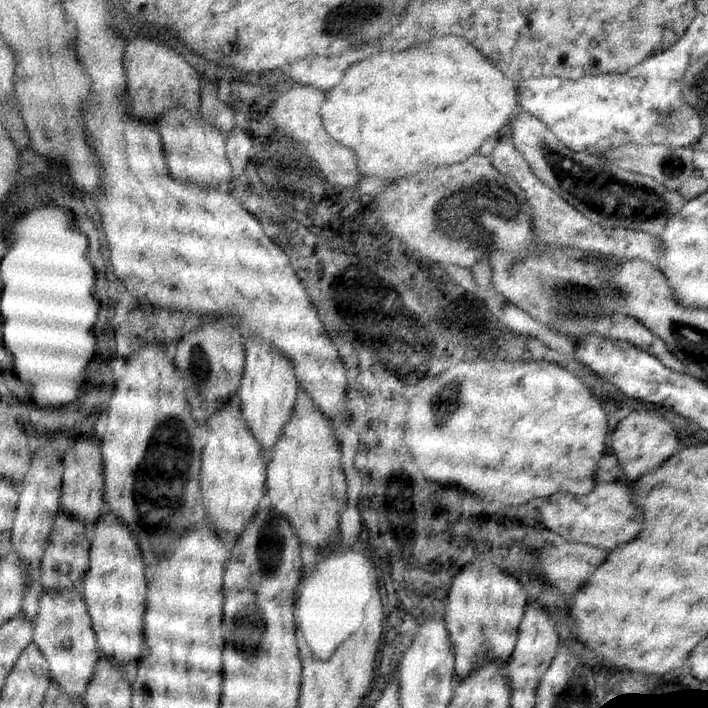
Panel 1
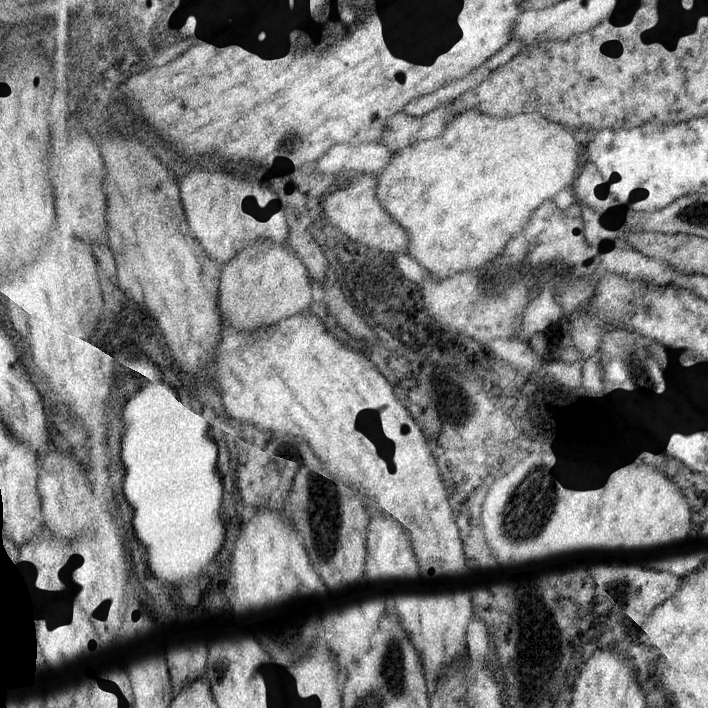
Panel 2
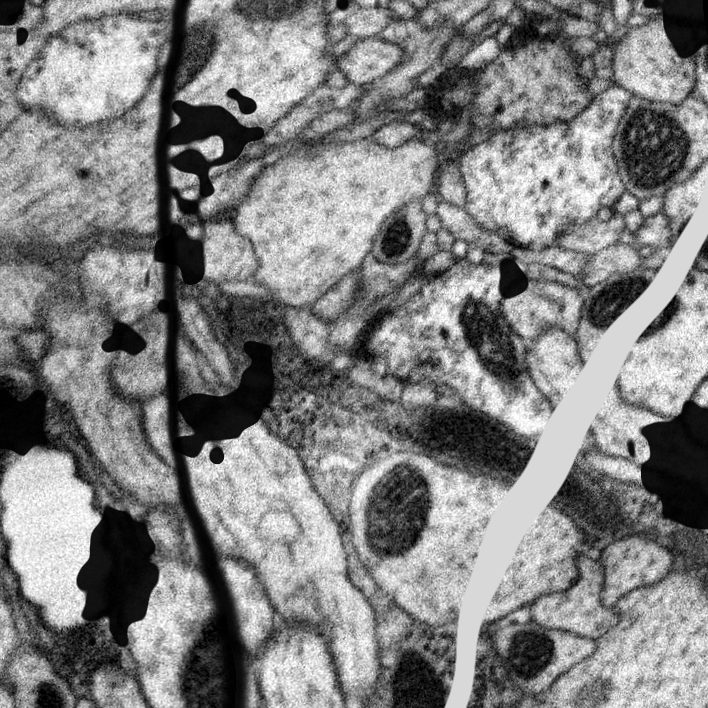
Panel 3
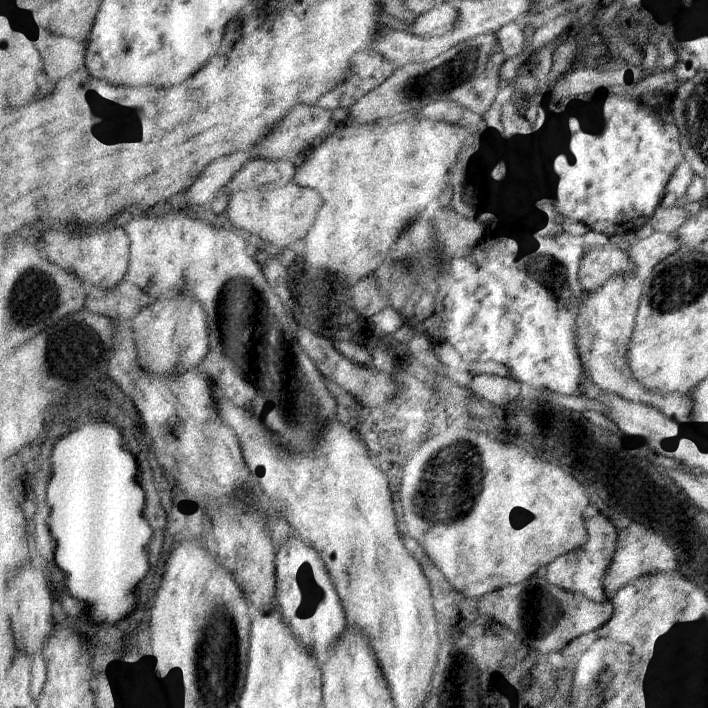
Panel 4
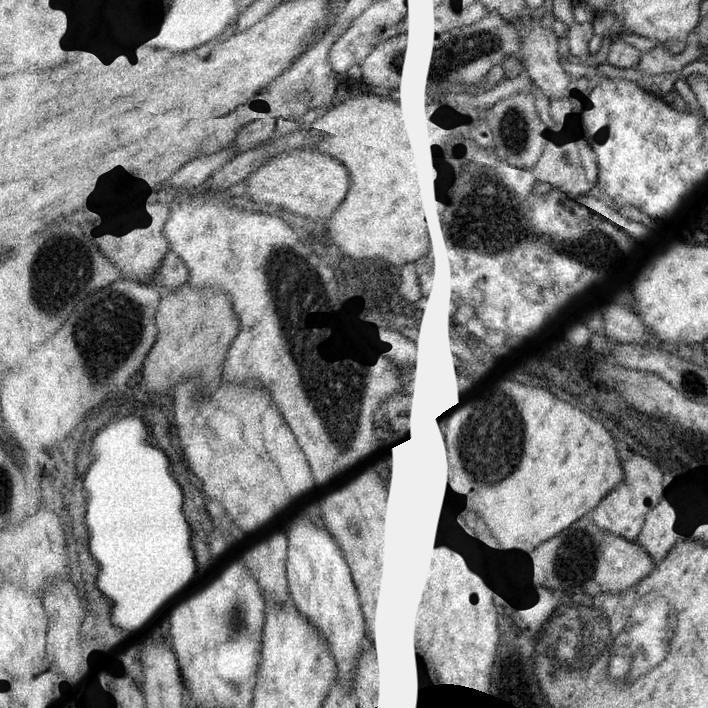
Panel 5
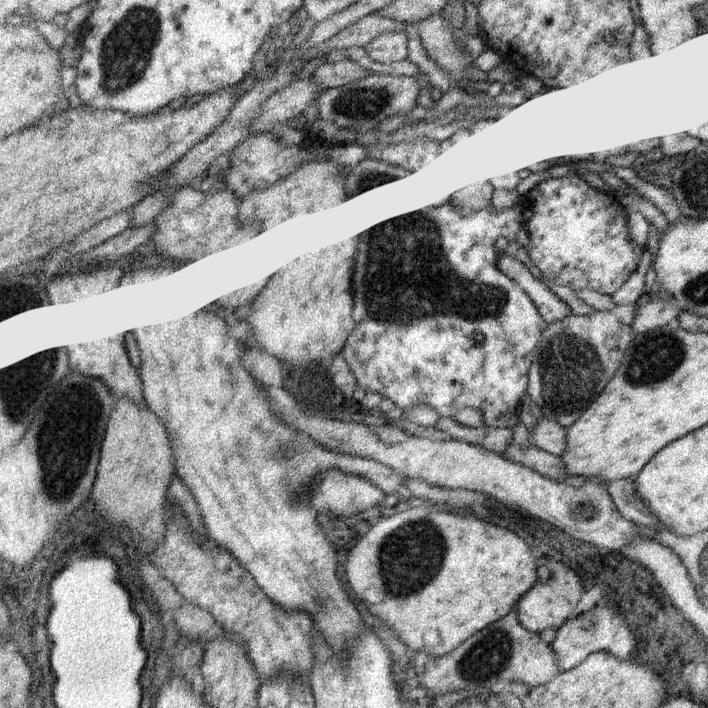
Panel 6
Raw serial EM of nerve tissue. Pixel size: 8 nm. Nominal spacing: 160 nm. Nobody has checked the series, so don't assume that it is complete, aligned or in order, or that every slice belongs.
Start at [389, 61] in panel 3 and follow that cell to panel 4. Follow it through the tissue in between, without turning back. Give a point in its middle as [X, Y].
[437, 22]

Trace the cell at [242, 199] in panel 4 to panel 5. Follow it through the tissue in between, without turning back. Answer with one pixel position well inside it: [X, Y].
[307, 184]

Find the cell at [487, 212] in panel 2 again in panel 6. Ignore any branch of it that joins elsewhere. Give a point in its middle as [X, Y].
[309, 305]

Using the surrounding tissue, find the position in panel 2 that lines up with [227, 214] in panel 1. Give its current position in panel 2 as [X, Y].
[305, 306]

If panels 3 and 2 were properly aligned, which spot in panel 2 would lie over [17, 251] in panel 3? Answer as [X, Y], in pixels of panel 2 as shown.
[117, 200]

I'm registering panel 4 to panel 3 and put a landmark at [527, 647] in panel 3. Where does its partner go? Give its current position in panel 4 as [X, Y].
[549, 609]

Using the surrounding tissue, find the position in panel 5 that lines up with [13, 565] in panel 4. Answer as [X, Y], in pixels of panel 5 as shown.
[42, 529]

